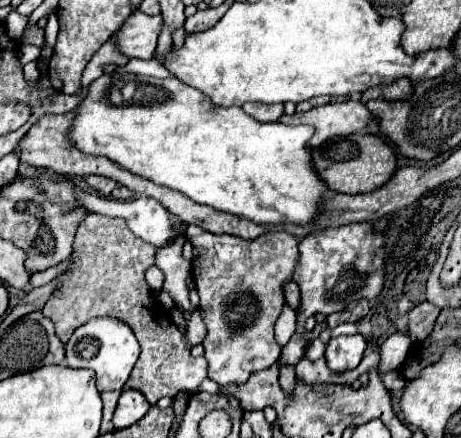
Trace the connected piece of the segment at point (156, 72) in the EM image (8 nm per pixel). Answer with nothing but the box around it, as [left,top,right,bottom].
[117,58,174,78]

